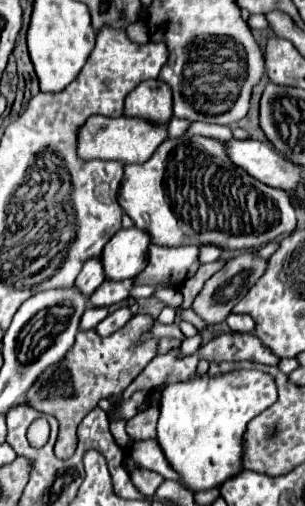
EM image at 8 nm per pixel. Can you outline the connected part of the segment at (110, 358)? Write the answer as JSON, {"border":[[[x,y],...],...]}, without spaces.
{"border":[[[136,314],[124,328],[116,330],[108,338],[98,336],[94,330],[78,332],[76,342],[68,354],[56,362],[56,366],[48,366],[40,380],[34,382],[26,394],[28,406],[40,410],[42,414],[52,414],[60,424],[58,438],[58,458],[66,460],[76,450],[76,428],[82,422],[88,410],[94,410],[102,398],[122,396],[124,388],[128,388],[134,378],[144,370],[144,366],[156,356],[158,340],[148,340],[146,344],[138,344],[140,336],[152,328],[154,318],[146,314]]]}

